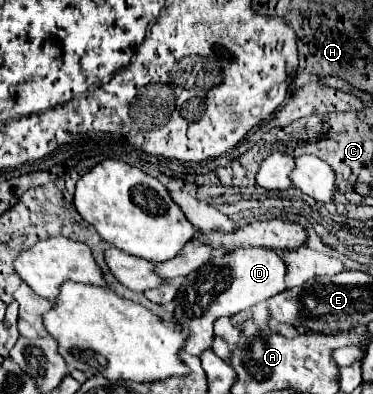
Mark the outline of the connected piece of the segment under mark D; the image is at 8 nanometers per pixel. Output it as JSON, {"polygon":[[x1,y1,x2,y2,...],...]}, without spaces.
{"polygon":[[237,248,225,256,209,260,199,270,185,276,173,300,173,320,187,328,189,336,185,340,183,352,199,356,201,350,211,348,213,342,213,322,221,316,233,316,243,312,259,302,269,300,271,296,283,292,287,266,285,260,275,250,265,248]]}

